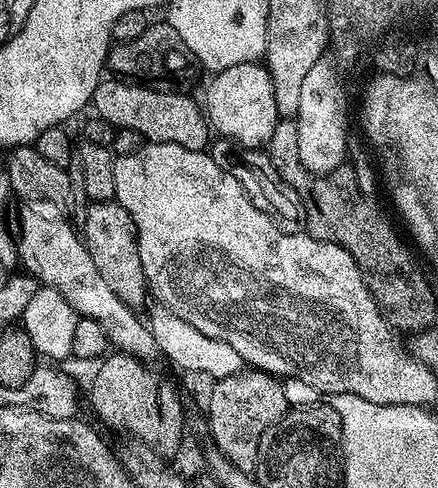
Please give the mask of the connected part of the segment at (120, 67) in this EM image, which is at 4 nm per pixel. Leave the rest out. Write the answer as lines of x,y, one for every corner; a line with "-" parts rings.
167,22
149,23
148,28
134,42
113,43
108,50
107,71
116,78
127,78
145,86
155,86
164,90
171,85
176,90
188,90
192,79
198,73
196,55
182,42
182,34
178,34

